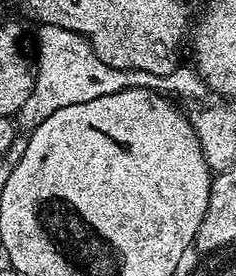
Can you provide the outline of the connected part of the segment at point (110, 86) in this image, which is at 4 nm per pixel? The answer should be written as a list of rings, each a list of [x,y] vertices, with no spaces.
[[[41,24],[38,29],[31,98],[27,98],[19,113],[20,123],[25,123],[26,129],[36,128],[39,122],[55,114],[55,110],[63,110],[63,106],[79,106],[79,102],[91,102],[119,90],[150,88],[152,92],[162,91],[163,78],[159,74],[147,74],[143,70],[128,72],[107,66],[84,38],[71,30],[63,30],[63,26]]]

